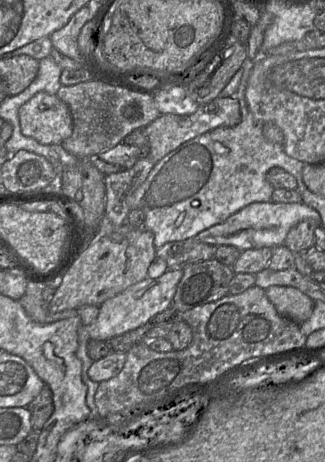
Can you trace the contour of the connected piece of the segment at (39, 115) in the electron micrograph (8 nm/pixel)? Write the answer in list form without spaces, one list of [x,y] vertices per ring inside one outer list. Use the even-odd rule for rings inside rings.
[[[41,91],[18,111],[21,132],[43,145],[61,145],[73,132],[68,106],[57,95]]]

